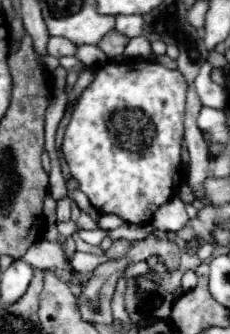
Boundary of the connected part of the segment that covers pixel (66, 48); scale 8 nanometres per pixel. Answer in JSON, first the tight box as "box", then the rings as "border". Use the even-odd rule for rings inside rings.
{"box":[48,38,78,58],"border":[[[50,38],[50,42],[48,42],[48,54],[56,56],[56,58],[74,56],[76,50],[78,50],[78,46],[66,38]]]}

